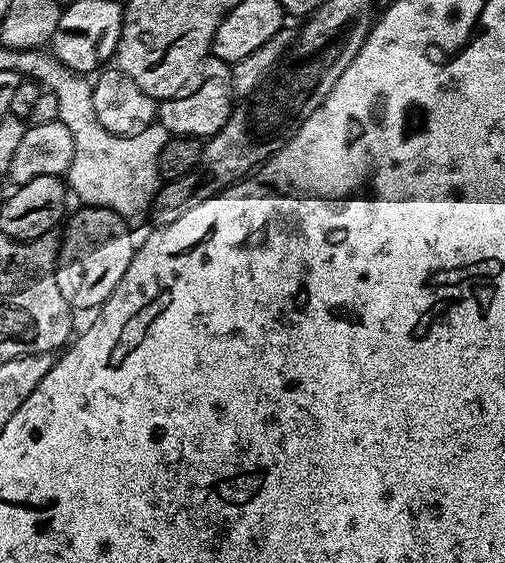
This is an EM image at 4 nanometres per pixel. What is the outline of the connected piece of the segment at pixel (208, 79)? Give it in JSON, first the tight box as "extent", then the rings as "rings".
{"extent":[156,54,235,138],"rings":[[[210,54],[199,62],[196,77],[188,90],[160,101],[156,119],[173,136],[208,138],[225,125],[234,107],[235,93],[230,65]]]}

